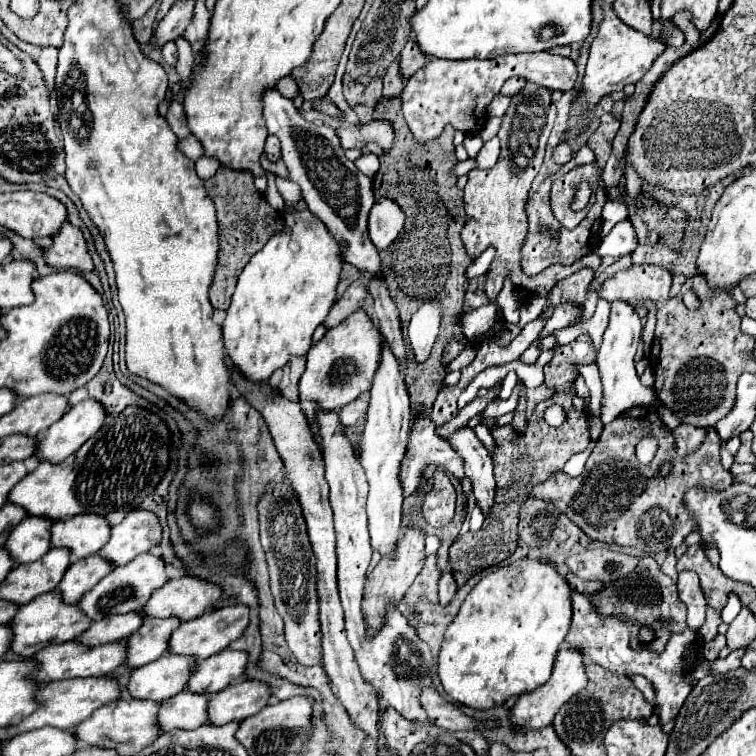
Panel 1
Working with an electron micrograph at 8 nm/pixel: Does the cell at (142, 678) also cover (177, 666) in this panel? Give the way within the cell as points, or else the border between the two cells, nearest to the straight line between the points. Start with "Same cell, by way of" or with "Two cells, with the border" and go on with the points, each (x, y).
Same cell, by way of (159, 672)

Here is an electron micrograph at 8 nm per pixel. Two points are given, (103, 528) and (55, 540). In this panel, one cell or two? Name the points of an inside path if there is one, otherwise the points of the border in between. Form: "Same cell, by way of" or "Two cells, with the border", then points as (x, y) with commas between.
Same cell, by way of (79, 534)

